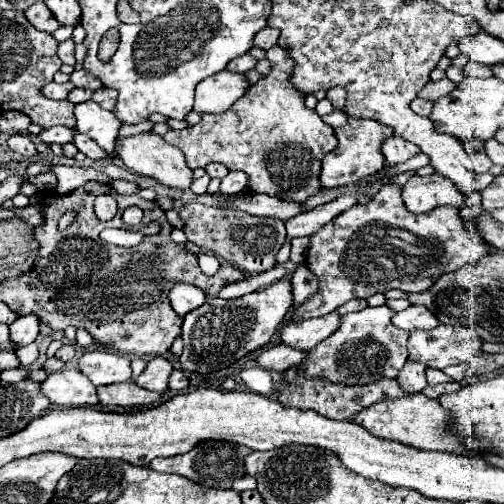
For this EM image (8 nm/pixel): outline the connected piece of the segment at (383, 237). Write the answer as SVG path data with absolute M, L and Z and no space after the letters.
M383 183L381 191L369 203L353 205L351 209L339 213L317 233L309 235L309 241L311 245L307 251L307 267L319 277L319 289L311 299L297 307L293 321L327 315L349 299L367 299L375 293L385 293L387 289L401 289L405 293L427 291L443 273L465 267L465 263L475 263L485 253L489 253L487 243L477 235L477 231L463 223L459 209L437 207L425 215L413 215L411 211L405 211L405 205L401 203L401 185L395 183Z

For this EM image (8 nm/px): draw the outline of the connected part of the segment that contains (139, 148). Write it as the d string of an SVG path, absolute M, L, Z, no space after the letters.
M141 133L141 135L133 135L133 137L123 139L117 147L117 155L121 157L121 161L125 163L127 169L131 169L139 175L151 177L151 179L155 179L157 183L161 183L169 189L187 191L191 181L193 181L193 171L187 167L183 151L165 143L165 139L155 135L155 133Z

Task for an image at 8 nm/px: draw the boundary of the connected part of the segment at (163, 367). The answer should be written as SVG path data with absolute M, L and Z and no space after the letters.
M153 357L147 367L143 369L143 373L135 379L135 383L143 389L149 391L157 391L157 393L165 393L167 391L167 379L173 371L173 365L169 359L165 357Z

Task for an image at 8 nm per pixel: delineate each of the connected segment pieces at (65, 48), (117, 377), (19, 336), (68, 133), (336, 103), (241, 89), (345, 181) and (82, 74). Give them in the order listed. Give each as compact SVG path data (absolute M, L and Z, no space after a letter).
M71 39L59 43L59 51L57 51L57 53L59 53L59 59L61 59L63 63L67 63L67 65L73 65L73 63L75 63L73 51L75 51L75 43L73 43Z
M85 351L79 359L79 371L89 377L93 385L111 385L129 381L131 367L129 359L119 353L107 353L107 351Z
M25 315L25 317L17 317L11 325L9 325L9 337L15 345L23 347L35 341L35 337L39 335L39 319L35 315Z
M57 125L57 127L49 127L49 129L43 129L39 133L39 139L43 143L69 143L73 139L73 131L69 127L63 127L63 125Z
M333 87L327 91L327 97L332 103L335 110L344 110L344 104L346 100L346 91L341 87Z
M221 71L209 79L197 83L193 111L203 113L225 113L245 91L249 83L245 75Z
M349 117L345 127L335 129L335 137L337 137L339 145L337 145L337 149L333 149L333 153L325 155L325 159L323 159L321 185L329 187L329 189L339 187L339 185L349 185L349 183L357 183L361 177L367 177L367 175L379 171L385 165L385 159L381 155L381 143L389 135L393 135L393 131L379 121Z
M75 69L71 73L71 83L75 87L85 87L85 89L99 89L103 87L99 79L95 79L95 75L91 75L89 71L83 71L83 69Z

